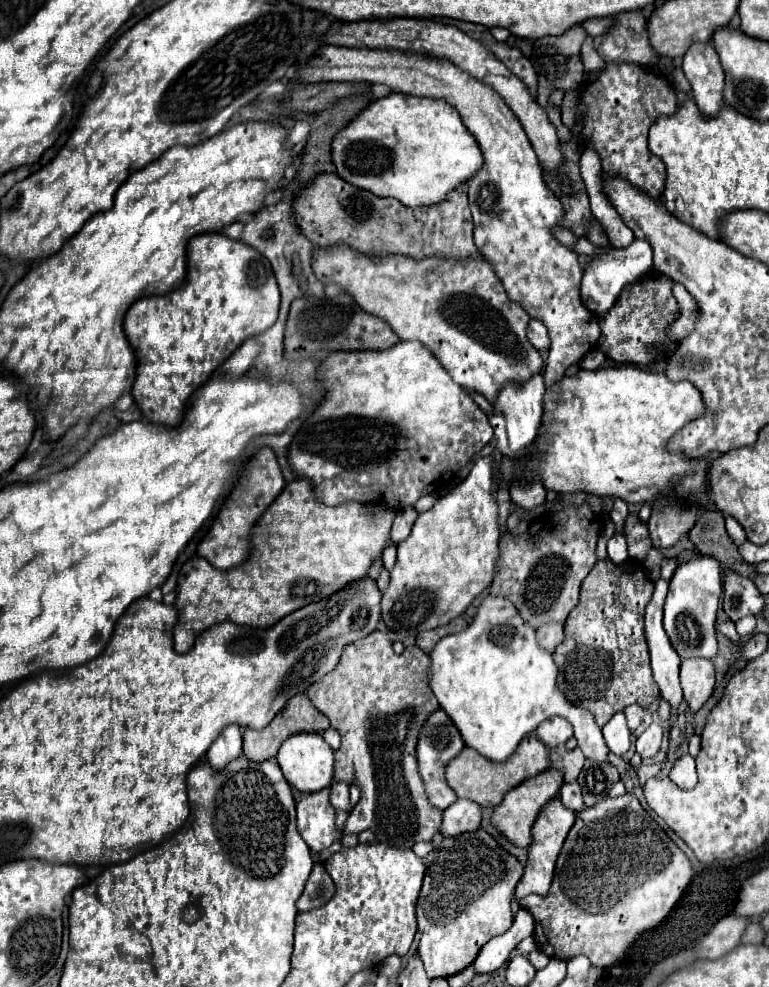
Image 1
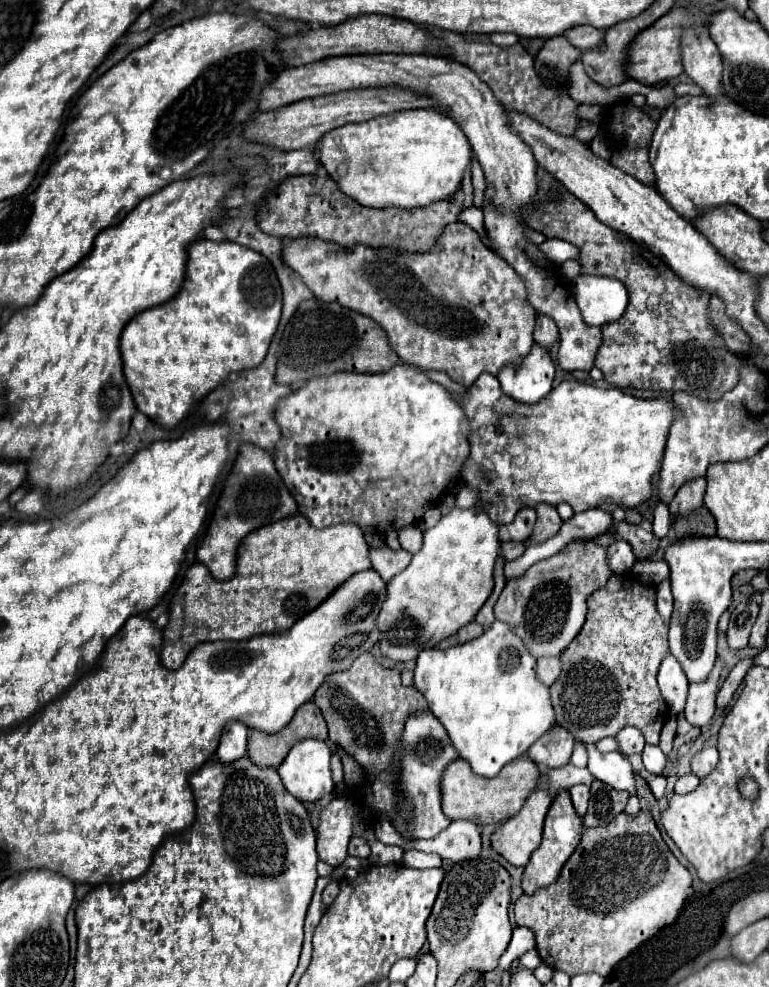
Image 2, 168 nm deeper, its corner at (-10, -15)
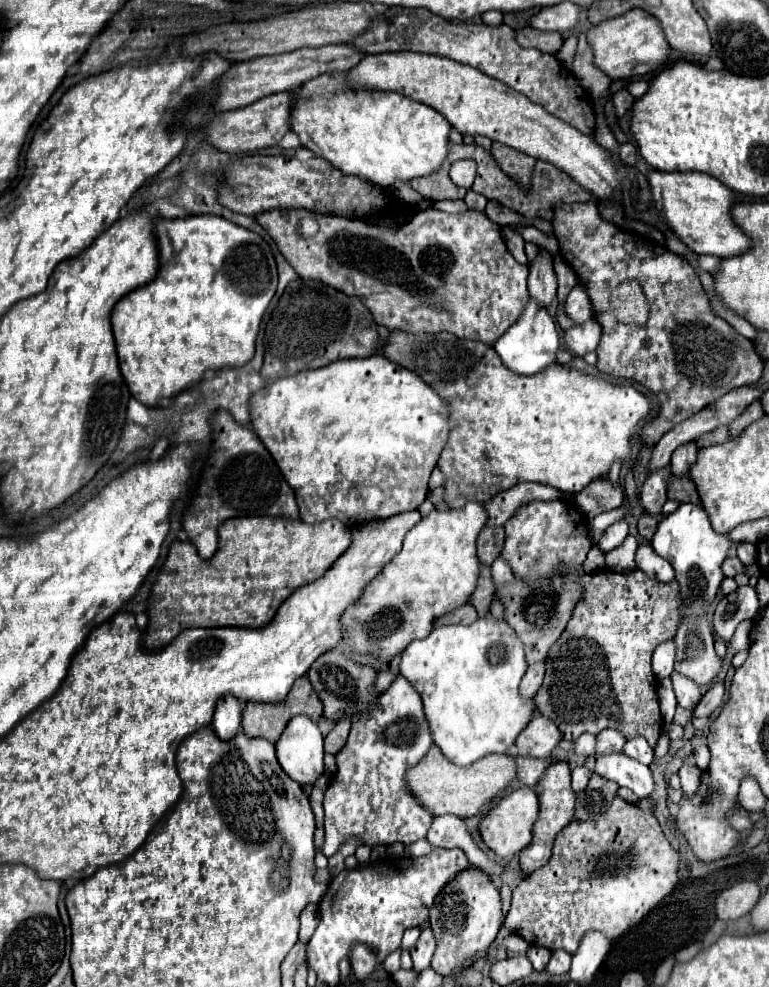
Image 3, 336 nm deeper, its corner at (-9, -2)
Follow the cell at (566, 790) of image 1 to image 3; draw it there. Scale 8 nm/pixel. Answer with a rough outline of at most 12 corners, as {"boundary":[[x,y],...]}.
{"boundary":[[586,766],[572,770],[572,790],[588,786],[592,770]]}

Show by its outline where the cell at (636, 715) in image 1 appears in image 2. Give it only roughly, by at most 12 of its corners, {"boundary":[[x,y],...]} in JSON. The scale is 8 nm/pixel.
{"boundary":[[637,727],[617,733],[623,755],[641,753],[645,737]]}

